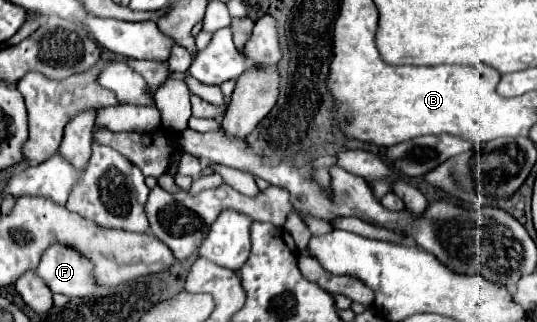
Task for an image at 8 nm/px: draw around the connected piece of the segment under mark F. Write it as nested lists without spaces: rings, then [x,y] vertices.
[[[61,243],[49,247],[35,269],[37,277],[53,293],[63,293],[69,297],[87,297],[97,293],[99,287],[93,283],[91,271],[93,267],[89,267],[89,261],[83,255],[77,255],[73,247]]]

